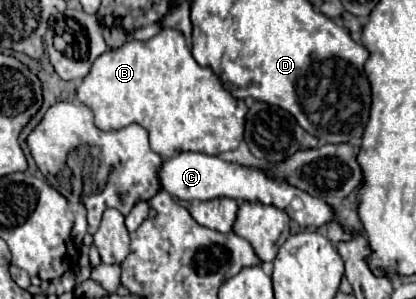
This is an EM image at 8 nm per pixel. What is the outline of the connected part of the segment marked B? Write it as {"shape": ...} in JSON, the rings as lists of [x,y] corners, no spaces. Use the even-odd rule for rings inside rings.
{"shape":[[[162,29],[148,41],[128,39],[118,49],[108,49],[94,61],[90,73],[78,85],[76,97],[94,111],[94,123],[102,131],[116,131],[130,123],[142,125],[148,131],[152,151],[162,159],[170,159],[182,151],[198,151],[206,155],[234,151],[242,141],[244,115],[248,111],[242,99],[236,99],[222,89],[222,83],[212,69],[196,63],[186,37],[178,29]]]}

